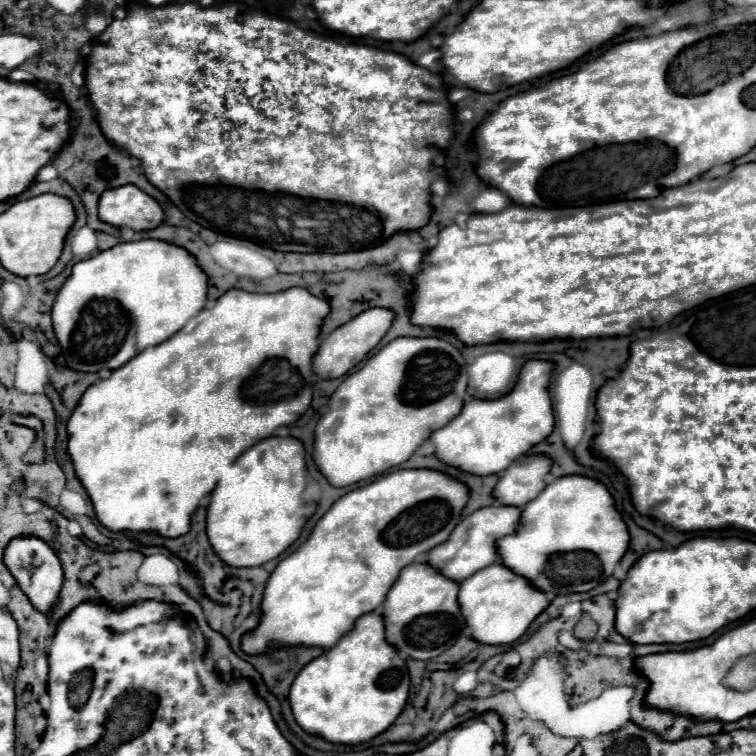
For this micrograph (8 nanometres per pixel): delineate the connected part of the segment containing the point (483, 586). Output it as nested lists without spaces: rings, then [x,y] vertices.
[[[496,561],[494,565],[480,569],[460,583],[458,603],[460,613],[464,615],[466,625],[472,629],[472,637],[476,641],[488,645],[508,645],[518,641],[534,619],[548,609],[550,597],[544,595],[544,591],[536,591],[528,579],[512,575],[508,567],[500,567],[500,561]]]

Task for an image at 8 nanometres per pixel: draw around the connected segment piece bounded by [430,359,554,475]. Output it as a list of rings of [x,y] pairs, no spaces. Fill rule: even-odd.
[[[530,359],[520,369],[514,389],[504,397],[468,401],[456,419],[432,433],[430,441],[436,447],[436,455],[446,463],[476,475],[500,473],[504,467],[510,467],[518,457],[544,441],[554,429],[554,411],[548,393],[552,371],[552,361]]]

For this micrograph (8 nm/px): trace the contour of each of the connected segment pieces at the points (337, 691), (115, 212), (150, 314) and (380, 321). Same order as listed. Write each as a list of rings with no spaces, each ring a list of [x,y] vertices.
[[[366,613],[332,649],[310,661],[290,687],[298,725],[332,743],[356,745],[386,731],[402,713],[410,693],[410,673],[396,647],[384,639],[380,613]]]
[[[124,185],[118,189],[104,191],[100,197],[100,203],[98,203],[98,215],[104,223],[110,223],[114,227],[130,227],[134,231],[154,229],[164,221],[164,211],[158,205],[158,201],[154,197],[150,197],[148,193],[144,193],[142,189],[138,189],[136,185]]]
[[[142,239],[132,243],[118,243],[112,249],[100,251],[98,255],[80,261],[72,267],[72,275],[66,279],[62,289],[58,291],[56,303],[52,307],[54,331],[58,343],[64,349],[68,367],[74,371],[90,373],[100,371],[104,367],[116,369],[118,357],[122,353],[122,345],[130,327],[136,327],[136,343],[134,349],[142,351],[150,345],[158,345],[164,339],[170,339],[184,323],[198,315],[208,297],[208,275],[198,265],[196,257],[184,247],[158,241],[158,239]]]
[[[372,307],[364,313],[360,313],[358,317],[354,317],[352,321],[348,321],[346,325],[338,327],[336,331],[332,331],[322,343],[320,349],[314,355],[314,371],[320,377],[342,377],[348,371],[352,371],[358,363],[362,363],[366,359],[366,355],[380,343],[380,339],[386,335],[386,331],[392,327],[396,319],[396,313],[392,309],[384,309],[384,307]]]

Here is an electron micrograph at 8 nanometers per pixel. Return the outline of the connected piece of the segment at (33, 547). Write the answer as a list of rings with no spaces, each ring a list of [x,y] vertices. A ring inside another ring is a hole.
[[[36,537],[12,539],[12,543],[8,543],[8,547],[4,549],[4,563],[38,611],[48,611],[54,605],[62,587],[62,565],[48,543]]]

